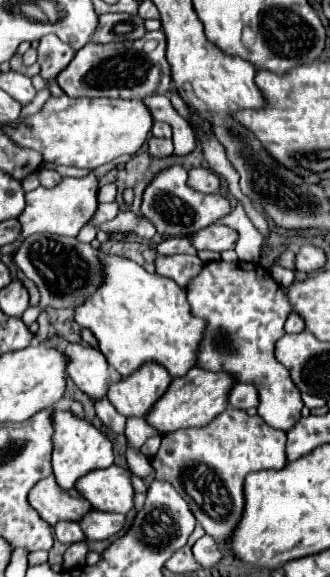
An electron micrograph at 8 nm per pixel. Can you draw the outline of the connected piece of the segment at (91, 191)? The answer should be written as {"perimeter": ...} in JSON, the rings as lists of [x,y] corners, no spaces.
{"perimeter":[[[123,155],[106,165],[100,165],[92,169],[84,177],[64,177],[56,187],[46,189],[38,187],[30,193],[26,193],[26,207],[22,215],[18,217],[22,231],[20,237],[28,237],[32,233],[54,233],[54,235],[66,235],[66,237],[76,237],[78,231],[94,217],[96,207],[98,207],[98,179],[104,177],[110,169],[117,167],[118,163],[125,164],[130,161],[134,155]]]}

